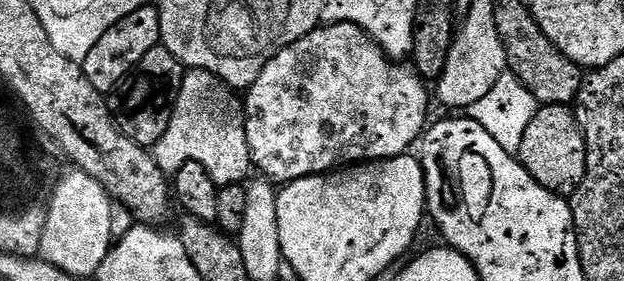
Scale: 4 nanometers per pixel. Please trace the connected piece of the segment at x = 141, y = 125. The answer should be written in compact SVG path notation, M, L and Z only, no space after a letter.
M162 43L155 45L132 69L131 73L116 86L107 98L112 120L122 135L135 143L151 147L166 135L166 127L172 118L172 106L176 104L176 93L185 75L185 66Z

